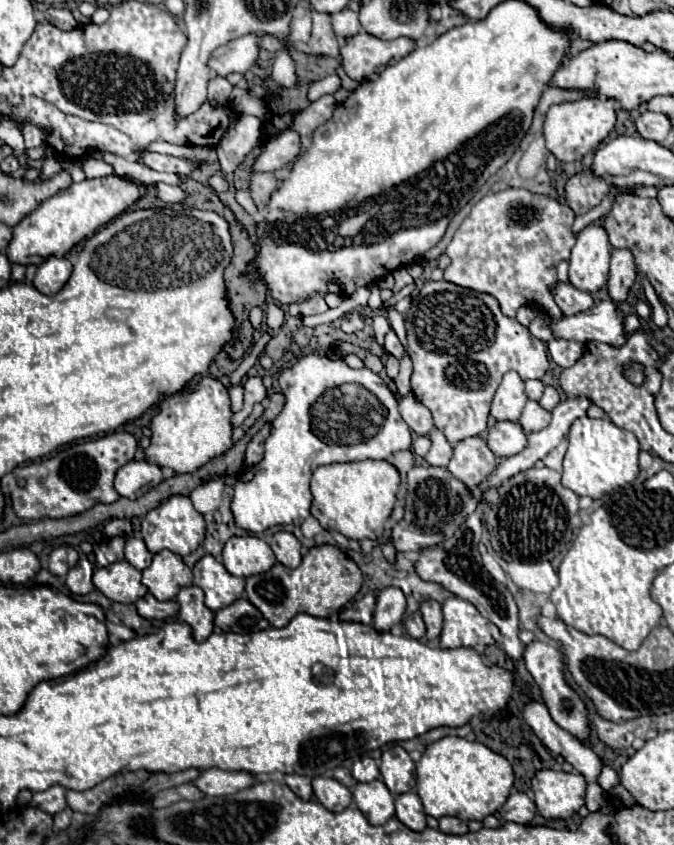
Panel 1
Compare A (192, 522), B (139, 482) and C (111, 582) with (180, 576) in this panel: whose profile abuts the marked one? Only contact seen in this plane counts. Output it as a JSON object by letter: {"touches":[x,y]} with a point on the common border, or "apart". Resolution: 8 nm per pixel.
{"A":{"touches":[169,551]},"B":"apart","C":{"touches":[143,583]}}

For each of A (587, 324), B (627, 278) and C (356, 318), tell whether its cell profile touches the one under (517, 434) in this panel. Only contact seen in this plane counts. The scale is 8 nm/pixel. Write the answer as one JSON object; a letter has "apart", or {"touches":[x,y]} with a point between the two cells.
{"A":"apart","B":"apart","C":"apart"}

